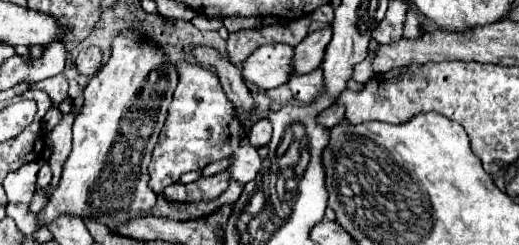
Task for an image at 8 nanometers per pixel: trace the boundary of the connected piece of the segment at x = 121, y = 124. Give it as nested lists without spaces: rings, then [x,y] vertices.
[[[124,29],[122,35],[116,37],[112,43],[112,57],[108,59],[108,63],[86,85],[84,107],[74,119],[72,151],[62,167],[58,187],[50,193],[46,205],[38,213],[36,229],[48,227],[54,219],[62,215],[92,219],[108,227],[118,227],[134,217],[150,215],[150,211],[156,207],[156,193],[148,187],[148,165],[158,141],[158,133],[166,119],[166,109],[172,101],[172,93],[178,83],[178,73],[174,65],[164,59],[164,53],[158,47],[138,45],[134,41],[136,35],[138,31]]]

